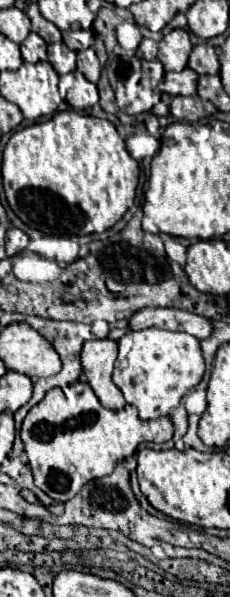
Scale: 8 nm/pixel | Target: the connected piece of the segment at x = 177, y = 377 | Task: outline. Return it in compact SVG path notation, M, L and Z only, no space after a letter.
M157 327L127 331L119 339L119 357L115 361L113 383L121 389L125 401L139 411L139 419L157 419L175 409L181 397L193 389L205 373L201 345L193 335L163 331Z

